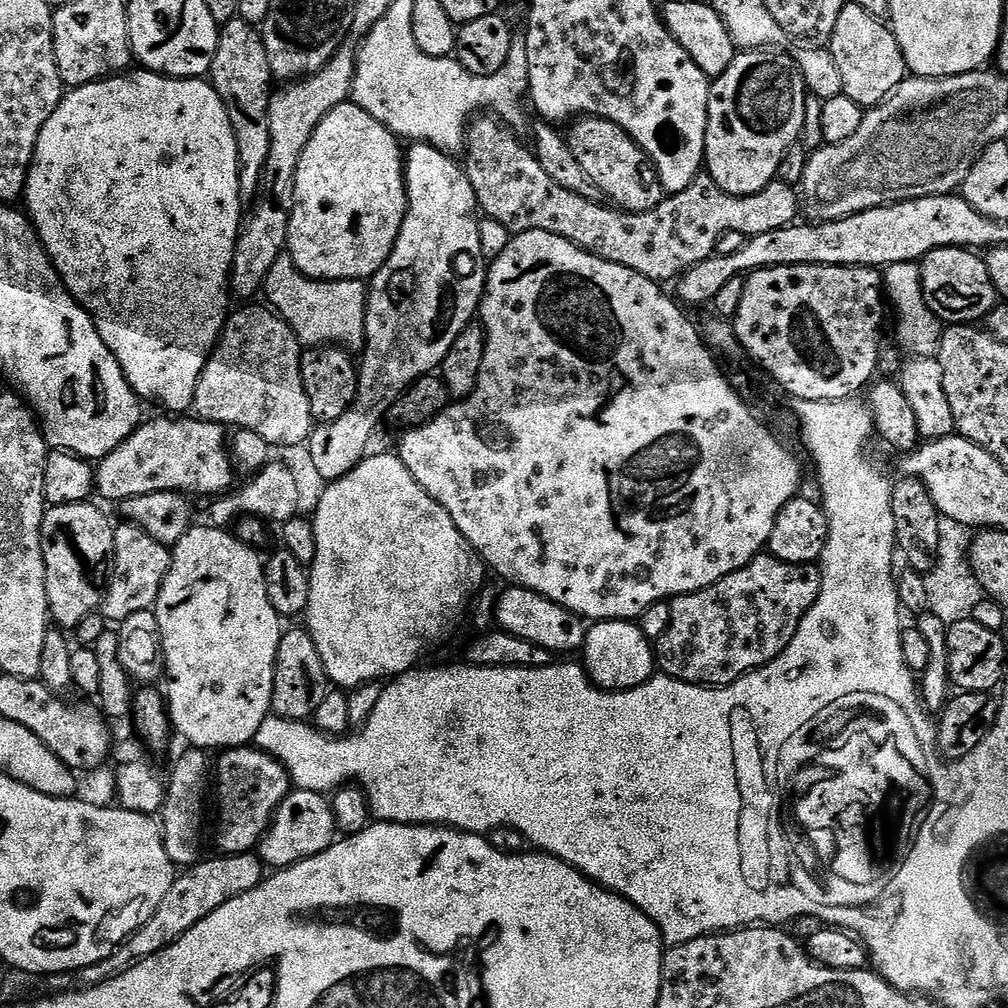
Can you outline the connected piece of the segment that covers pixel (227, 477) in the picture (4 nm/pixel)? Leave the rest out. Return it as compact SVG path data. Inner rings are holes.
M199 418L168 419L172 420L145 419L126 442L98 461L95 465L98 496L100 492L102 499L113 502L155 492L215 498L227 493L237 483L234 456L228 453L228 444L224 441L225 425Z

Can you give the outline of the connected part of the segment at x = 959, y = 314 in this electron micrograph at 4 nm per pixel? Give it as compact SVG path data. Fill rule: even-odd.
M939 248L926 254L919 266L928 308L945 325L983 321L996 307L998 293L983 255L966 248Z

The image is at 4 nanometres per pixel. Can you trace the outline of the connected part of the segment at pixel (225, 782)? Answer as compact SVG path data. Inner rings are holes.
M255 746L243 748L226 748L214 760L214 792L220 799L220 825L216 828L216 844L221 853L236 856L240 852L251 852L260 843L269 826L272 825L272 815L285 800L290 791L288 771L280 765L276 757L260 751Z

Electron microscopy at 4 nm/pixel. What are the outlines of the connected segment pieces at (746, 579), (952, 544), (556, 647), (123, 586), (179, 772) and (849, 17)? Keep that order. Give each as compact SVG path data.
M771 554L755 556L746 566L742 566L738 570L726 574L726 578L714 582L710 587L703 588L697 592L691 592L685 596L677 596L671 601L670 626L666 630L666 634L662 634L662 638L655 641L654 644L659 671L665 676L673 676L675 680L681 680L687 684L707 686L709 688L720 688L723 684L733 684L735 680L742 678L747 672L753 672L756 668L766 666L774 658L778 658L778 654L782 654L782 650L786 650L786 646L790 646L794 634L798 634L798 626L802 622L802 618L808 613L810 606L814 606L819 593L820 570L816 564L791 564L790 562L782 562L778 558L774 558Z
M944 524L944 528L938 526L938 550L936 551L936 562L930 571L924 576L926 582L926 594L928 595L928 608L937 615L946 625L963 620L971 620L974 608L986 599L984 587L978 582L978 578L972 569L970 553L972 551L973 533L965 524Z
M508 586L505 589L504 593L499 593L498 611L494 616L499 631L514 634L526 642L534 642L534 646L542 646L553 654L560 654L560 652L579 653L583 649L588 628L581 617L554 602L550 602L545 596L529 588Z
M124 522L121 525L116 528L116 554L110 561L110 579L98 609L108 622L119 622L132 614L149 611L155 605L162 582L172 565L169 545L158 542L158 538L152 538L136 524Z
M187 747L176 760L165 787L164 805L160 812L164 849L177 867L188 868L199 861L200 836L204 818L206 790L210 788L212 762L203 749Z
M849 2L838 22L830 41L830 51L842 74L842 90L859 108L877 108L891 96L892 92L909 75L908 63L904 60L896 36L884 20L874 18L855 2Z

